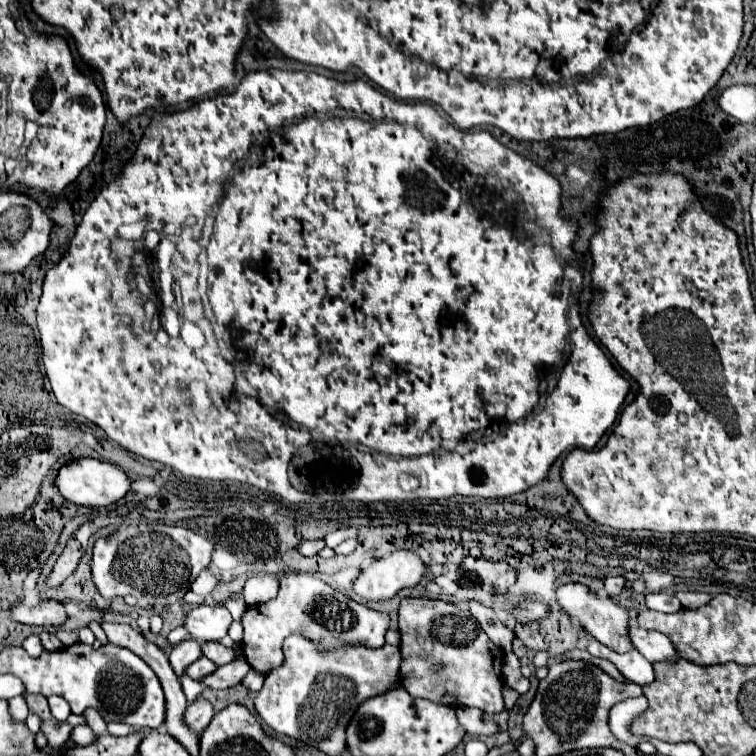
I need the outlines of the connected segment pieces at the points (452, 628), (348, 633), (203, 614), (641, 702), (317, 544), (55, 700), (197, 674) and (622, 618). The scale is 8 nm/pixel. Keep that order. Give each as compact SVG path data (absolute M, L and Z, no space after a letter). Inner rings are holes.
M404 597L400 601L400 651L402 651L402 667L400 681L404 689L412 697L424 697L440 705L452 707L476 707L488 715L498 715L504 711L502 701L502 649L496 647L488 635L482 631L480 623L470 615L470 611L462 605L454 605L442 599L430 597Z
M286 573L280 577L278 595L266 603L248 607L242 617L242 625L242 653L246 661L252 669L268 673L282 665L282 643L292 633L300 633L326 649L334 649L340 645L364 645L370 649L378 649L384 647L384 633L388 631L390 619L386 613L368 609L348 599L344 593L332 589L322 579L310 573Z
M224 605L194 607L182 627L196 641L220 641L230 627L230 611Z
M634 697L634 699L624 699L622 703L616 703L610 711L610 729L614 733L614 737L630 747L636 747L640 741L644 741L642 737L636 737L632 733L628 733L628 721L632 721L632 717L640 715L644 709L648 707L646 697Z
M316 539L316 541L304 541L304 543L300 543L300 545L298 545L298 551L300 551L302 555L310 557L310 555L316 555L322 547L324 547L324 541L322 541L322 539Z
M52 695L52 697L48 699L48 703L50 703L50 711L52 711L52 715L54 715L58 721L66 721L68 715L72 713L72 711L70 711L70 705L68 705L62 697Z
M200 657L200 659L196 659L196 661L188 667L186 675L192 677L194 681L200 681L200 679L204 679L208 673L212 673L214 669L216 669L216 665L214 665L212 661L208 661L206 657Z
M564 583L564 585L560 585L556 589L556 597L558 597L560 607L564 611L568 611L568 615L574 617L584 631L588 631L592 637L596 637L598 641L602 641L610 649L616 649L618 653L626 653L628 649L634 647L630 637L628 637L628 629L630 629L628 611L624 607L620 607L618 603L614 603L614 599L598 597L596 593L592 593L582 583Z

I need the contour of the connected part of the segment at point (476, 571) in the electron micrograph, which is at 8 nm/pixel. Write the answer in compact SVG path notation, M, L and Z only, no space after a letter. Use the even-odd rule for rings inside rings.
M468 557L460 567L460 577L464 581L464 587L494 591L494 593L508 593L508 589L516 583L518 573L506 561Z

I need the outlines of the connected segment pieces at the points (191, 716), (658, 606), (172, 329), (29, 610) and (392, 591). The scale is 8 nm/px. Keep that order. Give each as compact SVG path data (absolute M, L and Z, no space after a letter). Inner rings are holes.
M198 697L192 705L186 707L182 719L186 723L188 729L192 729L194 733L202 733L204 727L208 725L208 721L214 717L214 707L210 701L206 701L204 697Z
M648 593L644 597L644 607L660 613L676 613L682 605L672 593Z
M172 307L163 308L162 325L170 338L180 336L179 316L177 311L175 311Z
M46 601L36 607L26 607L22 603L14 603L10 617L16 623L24 623L24 625L60 627L66 621L66 611L60 601Z
M394 551L390 557L378 559L374 565L362 569L358 579L354 581L354 591L368 601L386 601L392 599L400 589L416 587L418 583L422 583L426 573L428 567L424 565L424 561L418 557L416 551Z

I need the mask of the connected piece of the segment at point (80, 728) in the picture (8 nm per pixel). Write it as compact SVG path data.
M76 725L70 733L70 741L78 743L78 745L88 745L88 741L94 741L96 735L92 733L92 729L88 725Z

